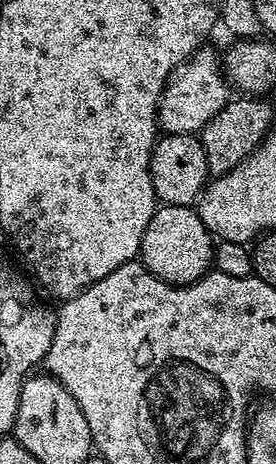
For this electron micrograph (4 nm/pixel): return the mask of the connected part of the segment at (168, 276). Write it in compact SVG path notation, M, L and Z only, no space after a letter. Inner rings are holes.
M164 205L156 208L141 239L139 257L144 267L157 279L170 285L188 285L204 277L212 268L216 242L198 212L190 205Z

